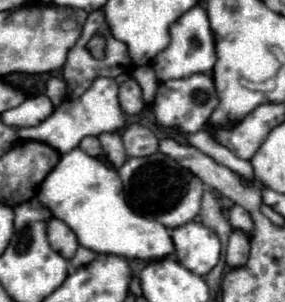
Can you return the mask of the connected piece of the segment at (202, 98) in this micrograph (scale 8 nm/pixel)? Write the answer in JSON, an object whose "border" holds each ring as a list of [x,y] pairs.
{"border":[[[194,74],[190,78],[180,78],[180,80],[168,80],[158,86],[156,98],[152,102],[152,112],[158,124],[166,128],[176,128],[180,134],[196,134],[202,130],[216,108],[218,98],[214,90],[214,82],[210,74]]]}

